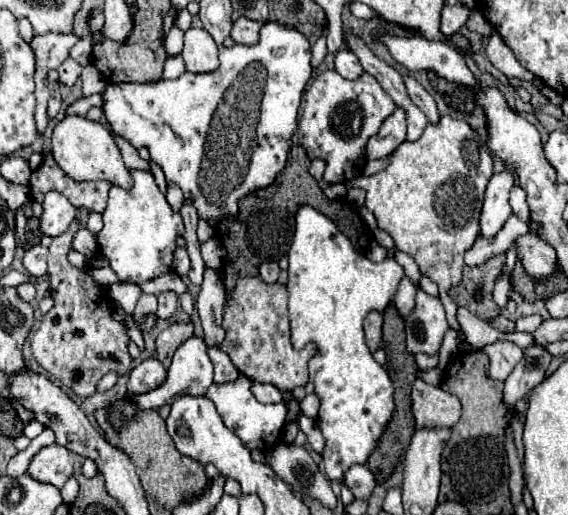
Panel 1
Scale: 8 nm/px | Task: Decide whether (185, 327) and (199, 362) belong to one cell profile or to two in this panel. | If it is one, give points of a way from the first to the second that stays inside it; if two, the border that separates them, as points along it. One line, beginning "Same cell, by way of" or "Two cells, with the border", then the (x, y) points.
Two cells, with the border (167, 369), (171, 365), (172, 357), (175, 355), (177, 348), (194, 335)

